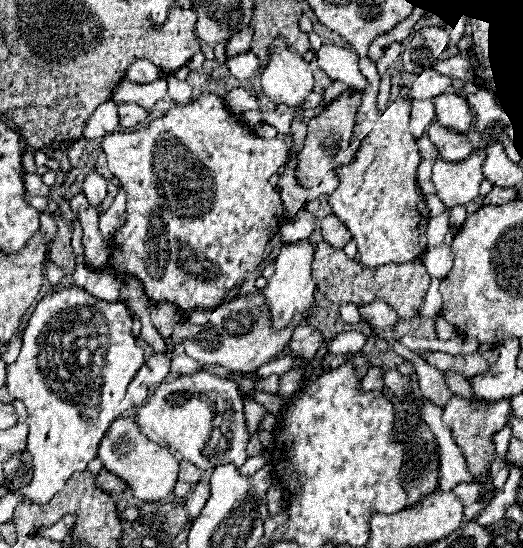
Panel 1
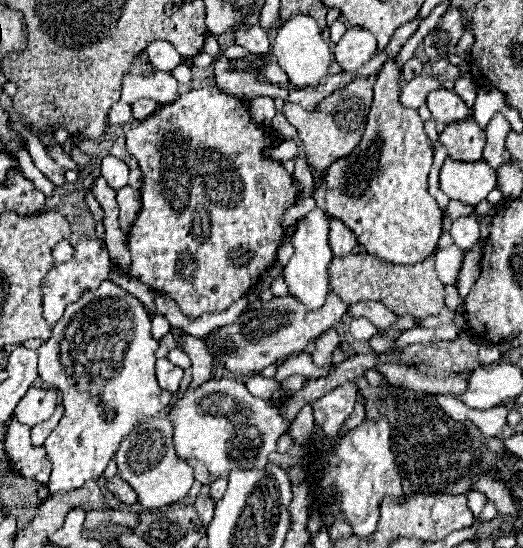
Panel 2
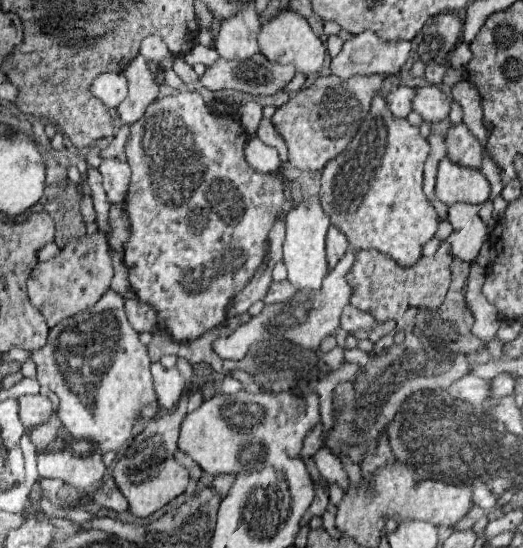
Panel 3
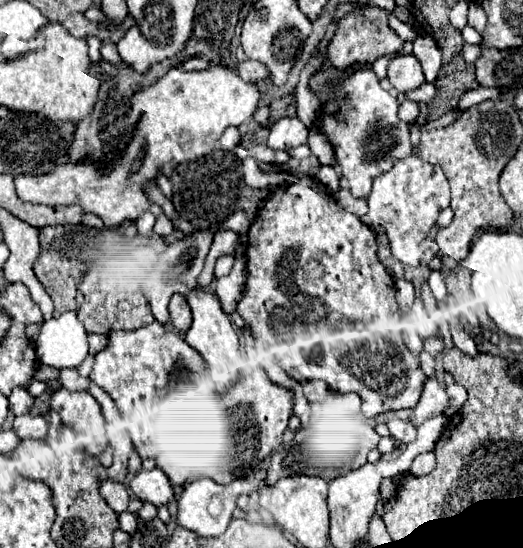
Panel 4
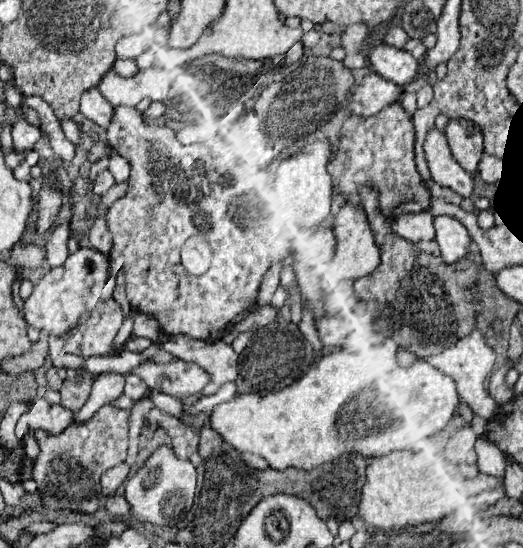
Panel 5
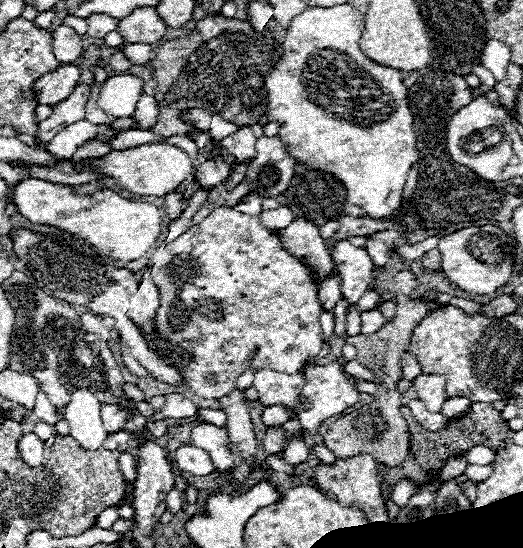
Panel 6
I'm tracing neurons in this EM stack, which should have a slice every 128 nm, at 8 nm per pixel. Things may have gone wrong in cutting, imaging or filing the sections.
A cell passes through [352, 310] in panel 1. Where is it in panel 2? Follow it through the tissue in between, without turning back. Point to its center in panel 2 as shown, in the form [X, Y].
[361, 329]

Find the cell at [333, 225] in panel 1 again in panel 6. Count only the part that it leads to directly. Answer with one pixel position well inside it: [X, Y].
[214, 171]

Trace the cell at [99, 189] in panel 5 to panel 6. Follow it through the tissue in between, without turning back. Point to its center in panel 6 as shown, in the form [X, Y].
[177, 406]

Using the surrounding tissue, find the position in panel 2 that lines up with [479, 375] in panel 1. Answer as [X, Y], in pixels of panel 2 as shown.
[489, 379]

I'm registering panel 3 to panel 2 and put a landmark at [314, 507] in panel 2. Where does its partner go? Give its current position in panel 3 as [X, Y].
[320, 498]

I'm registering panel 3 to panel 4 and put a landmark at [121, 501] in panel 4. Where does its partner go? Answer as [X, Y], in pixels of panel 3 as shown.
[455, 83]

